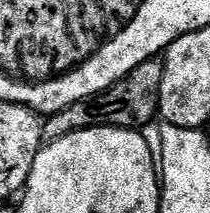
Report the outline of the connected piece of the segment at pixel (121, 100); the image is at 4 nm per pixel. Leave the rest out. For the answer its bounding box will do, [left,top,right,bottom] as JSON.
[43,57,165,143]

